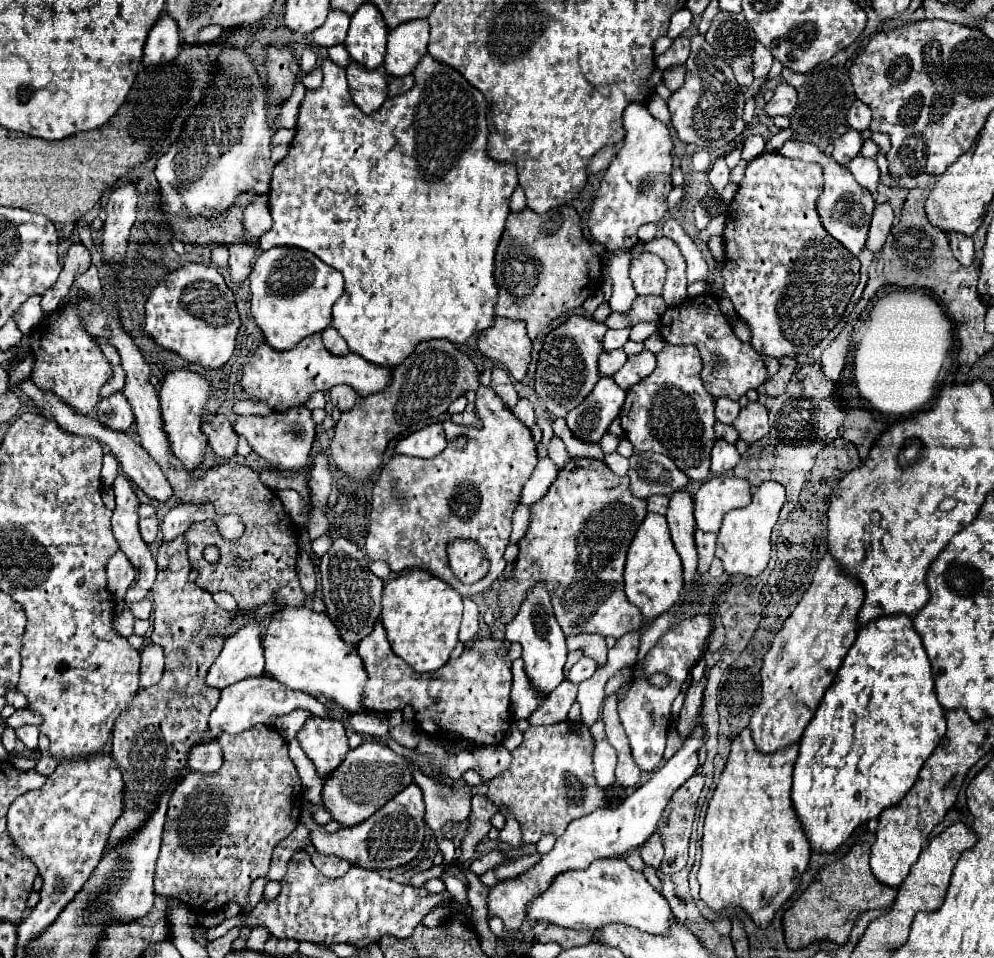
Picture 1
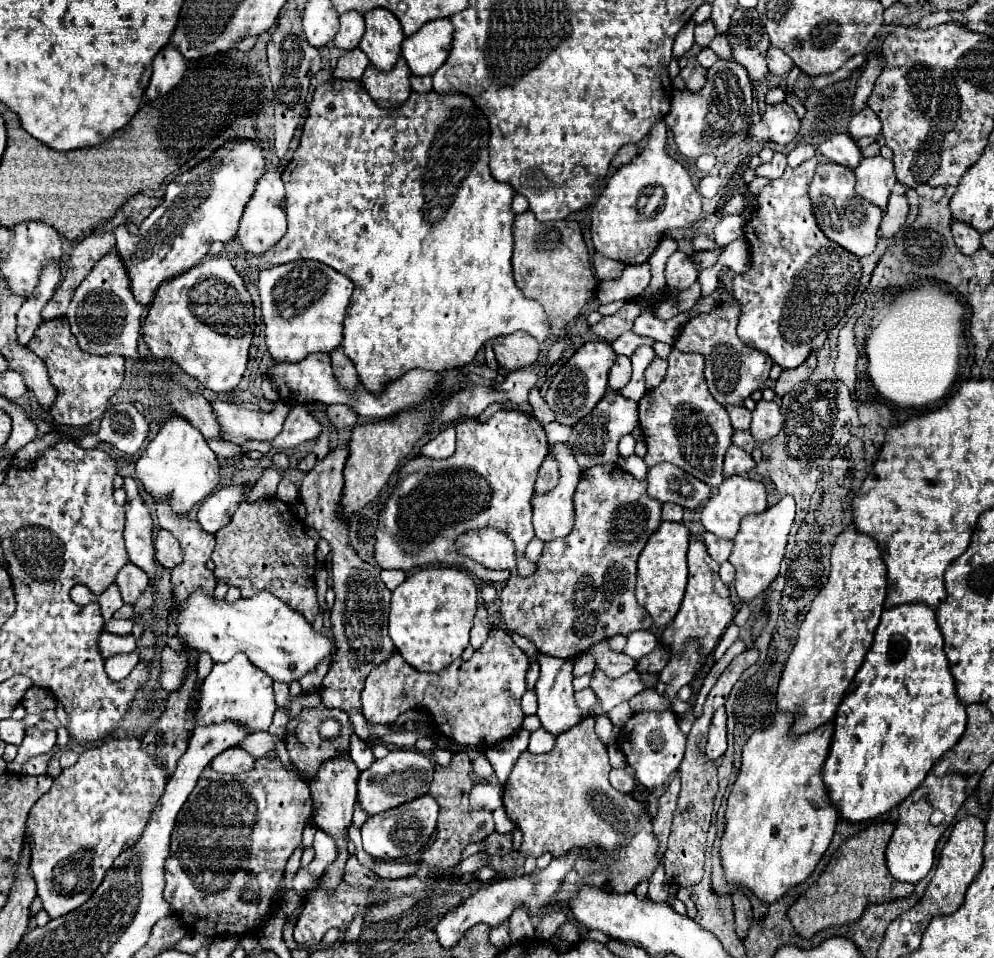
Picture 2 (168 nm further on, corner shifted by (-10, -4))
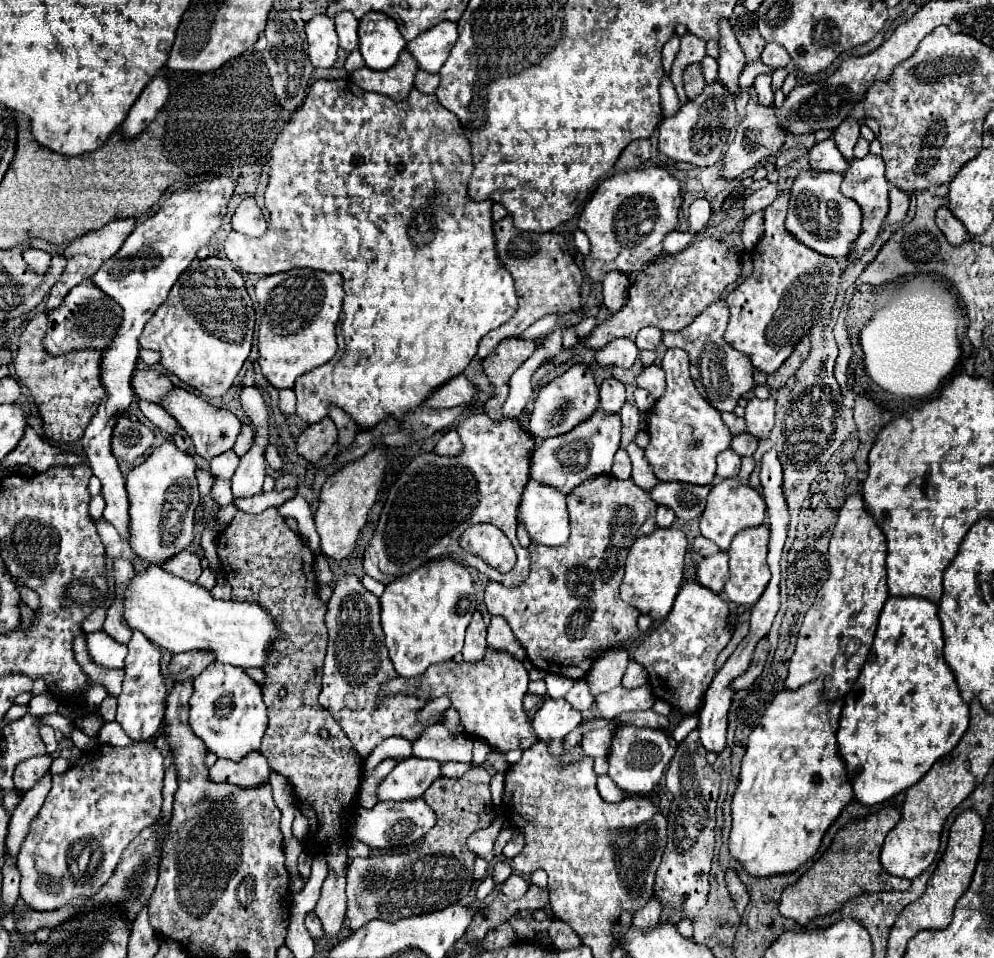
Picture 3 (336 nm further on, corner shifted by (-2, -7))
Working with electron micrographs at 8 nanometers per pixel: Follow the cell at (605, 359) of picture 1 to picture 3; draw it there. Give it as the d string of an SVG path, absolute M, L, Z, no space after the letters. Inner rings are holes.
M605 379L601 385L601 409L605 413L619 413L625 405L625 387L617 379Z

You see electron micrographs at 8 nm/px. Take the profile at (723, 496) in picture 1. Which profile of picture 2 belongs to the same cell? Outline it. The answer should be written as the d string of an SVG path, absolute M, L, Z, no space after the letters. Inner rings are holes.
M729 476L721 482L721 486L705 502L703 512L701 512L701 522L707 532L711 532L719 538L733 540L739 530L739 520L747 514L759 514L765 508L767 508L767 494L765 494L765 486L761 482L749 480L743 476Z

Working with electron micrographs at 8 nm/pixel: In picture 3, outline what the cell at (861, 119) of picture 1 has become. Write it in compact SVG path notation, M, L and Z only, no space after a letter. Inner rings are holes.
M851 117L845 119L833 133L833 141L847 161L853 159L853 147L857 143L857 139L859 139L859 123Z

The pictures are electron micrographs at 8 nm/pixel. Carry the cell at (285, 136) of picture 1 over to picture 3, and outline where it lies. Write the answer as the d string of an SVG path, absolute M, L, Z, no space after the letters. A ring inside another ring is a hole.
M254 198L245 199L239 213L233 215L233 229L243 235L249 235L249 237L263 235L263 231L267 229L265 215Z

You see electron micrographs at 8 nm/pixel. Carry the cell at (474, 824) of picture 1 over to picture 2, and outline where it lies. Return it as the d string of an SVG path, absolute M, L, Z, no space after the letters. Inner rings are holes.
M505 808L493 810L493 818L495 818L495 830L497 830L497 832L511 832L511 830L515 828L515 824L509 820Z

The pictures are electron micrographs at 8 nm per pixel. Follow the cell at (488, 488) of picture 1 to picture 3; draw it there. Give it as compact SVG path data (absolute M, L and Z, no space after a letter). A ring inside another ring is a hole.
M487 415L467 417L459 423L457 433L465 445L463 455L441 457L423 453L405 467L405 471L389 489L375 535L365 549L363 569L369 577L387 585L431 559L451 557L475 567L491 581L503 583L505 587L517 587L523 583L523 579L527 579L529 551L519 545L515 527L521 493L529 481L531 435L521 429L517 419L503 419L493 423ZM475 523L491 523L509 537L517 553L517 563L509 573L489 569L489 565L477 555L465 555L459 545L459 537L469 525Z

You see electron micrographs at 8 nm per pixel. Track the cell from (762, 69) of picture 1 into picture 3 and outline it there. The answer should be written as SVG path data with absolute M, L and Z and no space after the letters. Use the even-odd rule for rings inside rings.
M767 43L765 49L763 49L763 53L761 53L761 59L763 59L763 63L771 65L773 69L785 67L791 61L789 53L779 43Z

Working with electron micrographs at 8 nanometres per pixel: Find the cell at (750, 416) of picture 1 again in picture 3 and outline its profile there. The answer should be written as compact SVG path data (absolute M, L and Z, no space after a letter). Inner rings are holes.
M753 397L749 399L745 407L745 421L747 421L747 433L751 433L757 439L769 437L769 431L775 423L775 399L769 397L765 401Z

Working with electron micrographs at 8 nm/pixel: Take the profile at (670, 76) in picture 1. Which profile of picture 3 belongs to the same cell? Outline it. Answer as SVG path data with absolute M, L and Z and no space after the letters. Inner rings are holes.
M693 63L685 69L683 73L683 81L685 81L685 93L689 99L695 99L703 87L705 87L705 79L701 75L701 65L699 63Z

